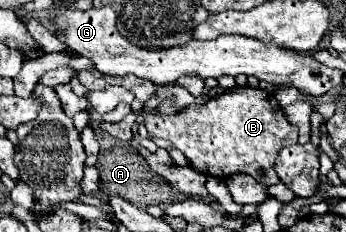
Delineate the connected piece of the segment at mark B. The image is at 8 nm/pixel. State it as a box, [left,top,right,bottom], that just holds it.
[145,87,297,187]

